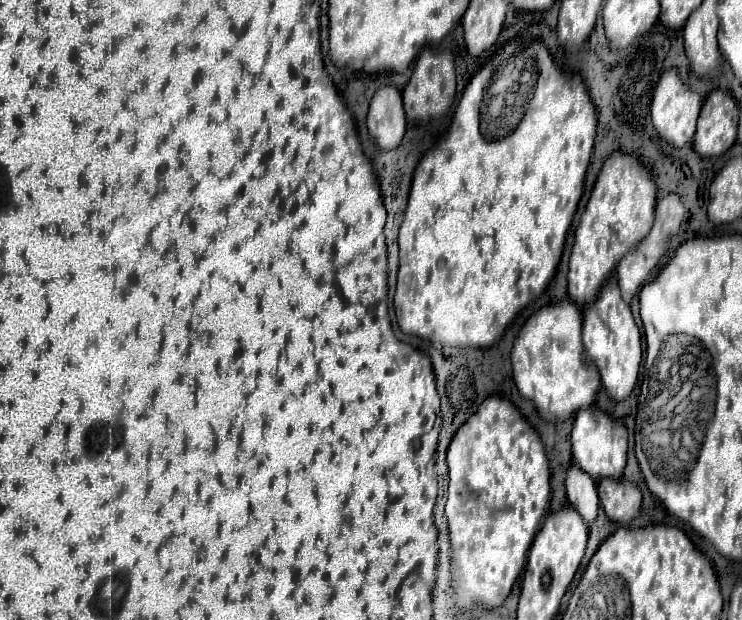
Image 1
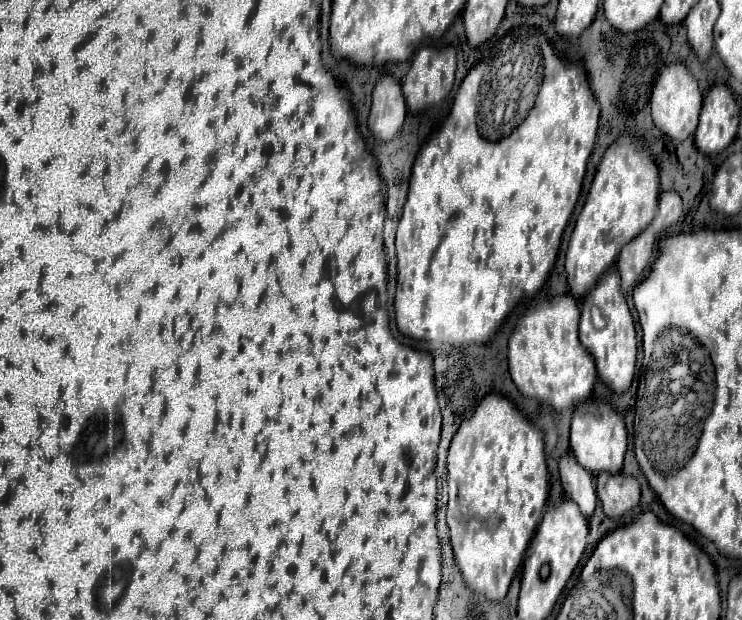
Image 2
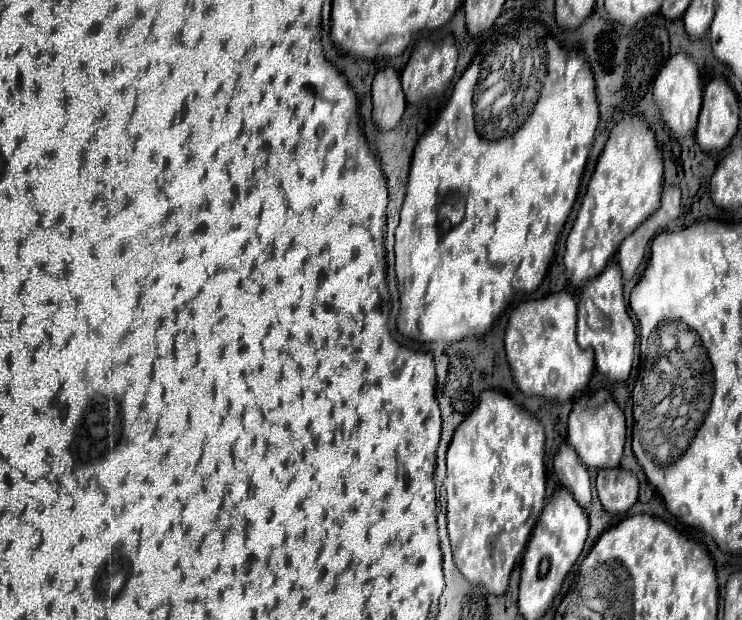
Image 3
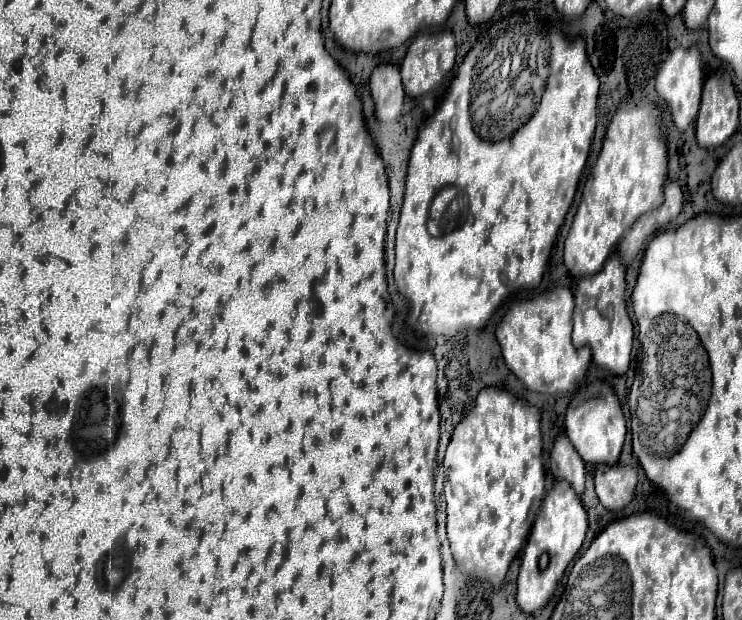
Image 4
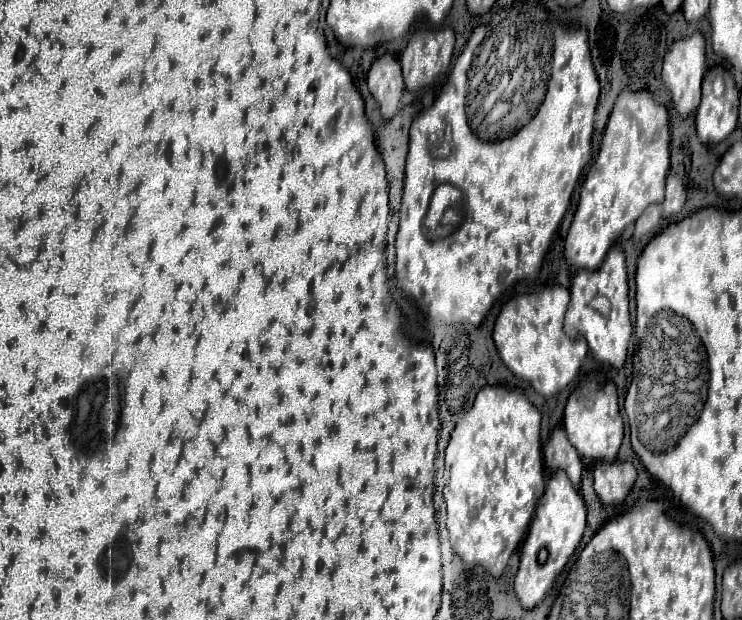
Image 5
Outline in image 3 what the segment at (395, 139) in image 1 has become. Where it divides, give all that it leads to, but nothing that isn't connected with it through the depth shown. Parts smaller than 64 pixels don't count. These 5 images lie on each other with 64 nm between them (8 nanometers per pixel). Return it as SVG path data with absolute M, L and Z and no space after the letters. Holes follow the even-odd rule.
M384 68L372 82L372 120L380 130L394 128L406 108L406 98L400 86L400 74L394 68Z

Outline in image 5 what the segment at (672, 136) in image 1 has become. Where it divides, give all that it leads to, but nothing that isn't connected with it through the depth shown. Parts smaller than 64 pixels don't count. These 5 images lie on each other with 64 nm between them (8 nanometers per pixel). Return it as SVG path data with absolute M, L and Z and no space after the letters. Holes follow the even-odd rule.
M694 32L692 36L674 42L672 48L668 50L668 56L664 56L662 80L682 118L694 112L700 104L700 84L702 84L704 72L706 72L706 40L702 32Z

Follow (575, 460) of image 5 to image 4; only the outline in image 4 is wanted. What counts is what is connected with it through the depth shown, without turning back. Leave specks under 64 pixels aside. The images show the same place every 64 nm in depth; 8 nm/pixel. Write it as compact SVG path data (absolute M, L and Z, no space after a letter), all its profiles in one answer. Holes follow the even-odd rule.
M560 434L554 440L554 446L550 450L550 472L554 478L562 478L570 482L576 494L584 492L584 460L578 456L576 448L572 448L570 440Z

